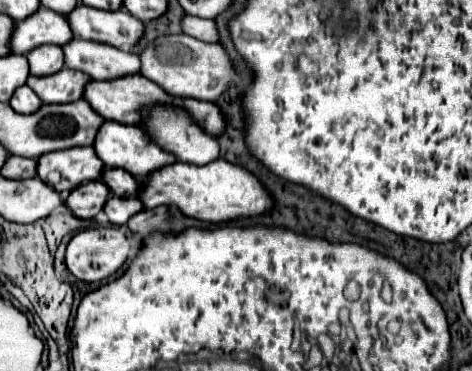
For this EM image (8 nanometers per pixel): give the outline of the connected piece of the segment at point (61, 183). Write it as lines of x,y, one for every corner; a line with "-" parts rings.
92,146
56,150
38,158
36,176
50,184
58,192
70,192
72,188
98,180
104,170
104,162
96,156

